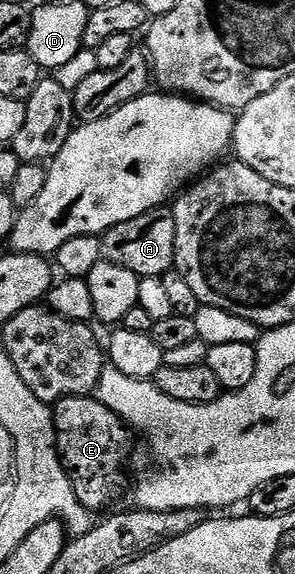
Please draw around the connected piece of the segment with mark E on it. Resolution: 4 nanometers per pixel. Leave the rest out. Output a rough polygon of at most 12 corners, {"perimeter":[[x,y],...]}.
{"perimeter":[[95,396],[55,403],[74,496],[104,509],[124,486],[133,431]]}

